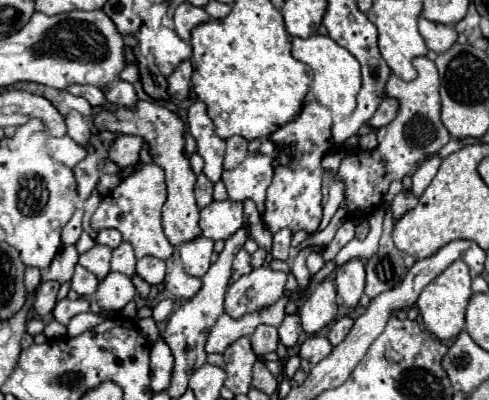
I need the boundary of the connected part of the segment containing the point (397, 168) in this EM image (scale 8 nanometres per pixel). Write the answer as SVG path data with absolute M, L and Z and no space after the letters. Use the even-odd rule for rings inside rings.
M418 56L414 60L414 68L418 70L418 78L412 82L404 82L398 76L390 76L386 84L386 96L392 96L400 102L398 116L384 128L376 132L378 136L378 148L372 152L354 150L348 152L344 162L340 164L340 170L334 180L346 182L346 200L348 200L348 212L362 212L370 214L374 212L388 192L388 186L392 180L402 180L406 174L414 174L418 168L418 162L426 158L426 154L436 154L448 140L450 134L440 122L440 94L438 94L438 70L432 60L426 56Z

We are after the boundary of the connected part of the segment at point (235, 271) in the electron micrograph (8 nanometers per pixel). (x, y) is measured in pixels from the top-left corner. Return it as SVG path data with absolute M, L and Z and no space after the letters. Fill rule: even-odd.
M242 248L242 250L234 256L234 262L232 262L232 280L238 280L238 278L246 276L248 272L252 272L252 266L250 266L250 254Z

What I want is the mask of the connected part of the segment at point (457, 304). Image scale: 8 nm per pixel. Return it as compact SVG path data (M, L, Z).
M456 260L438 278L434 278L418 296L416 306L420 310L426 330L432 332L440 340L450 340L450 338L458 336L460 330L464 328L464 312L466 312L470 296L472 296L472 290L470 290L468 266L462 260Z

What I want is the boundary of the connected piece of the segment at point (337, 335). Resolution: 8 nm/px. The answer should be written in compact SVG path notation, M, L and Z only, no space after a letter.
M344 316L344 318L340 318L340 320L336 320L334 324L332 324L332 328L330 328L330 334L328 334L328 340L334 344L334 346L338 346L344 338L346 338L346 334L350 332L350 328L352 328L352 324L354 324L354 320L350 318L350 316Z

